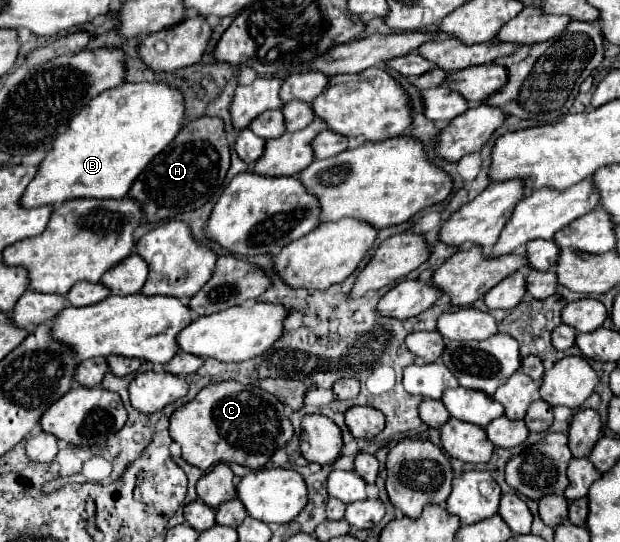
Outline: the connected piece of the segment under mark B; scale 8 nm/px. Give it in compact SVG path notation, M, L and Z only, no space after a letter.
M123 83L115 89L103 91L95 99L91 99L75 119L67 125L65 133L57 135L53 147L47 151L45 159L39 163L33 181L27 185L19 205L25 209L41 207L41 205L57 205L67 199L121 199L127 195L135 177L143 171L143 167L163 151L171 139L179 133L181 119L185 107L183 97L177 89L171 89L165 83Z

